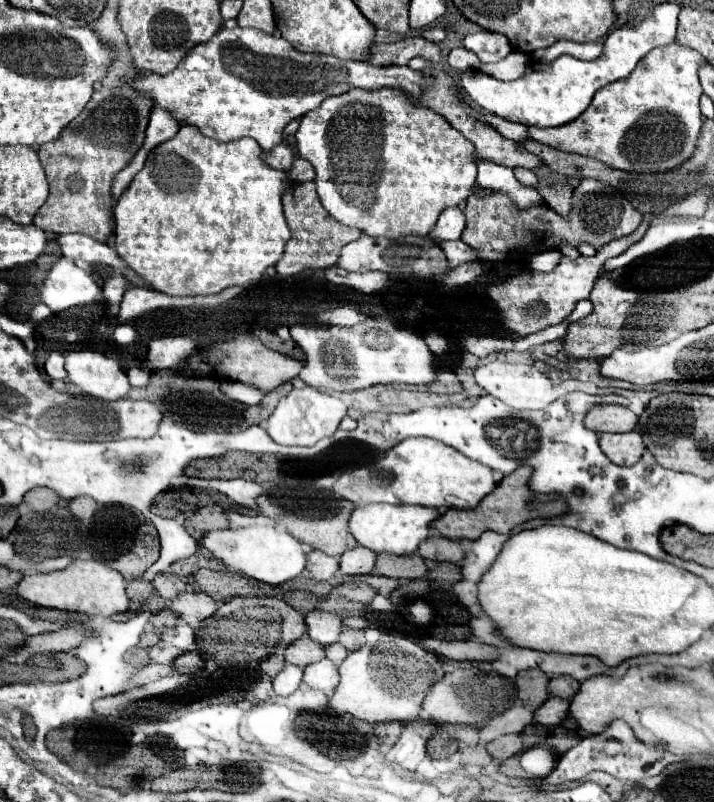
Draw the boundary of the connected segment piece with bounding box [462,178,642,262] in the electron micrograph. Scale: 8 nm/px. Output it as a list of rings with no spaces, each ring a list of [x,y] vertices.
[[[584,178],[580,186],[574,190],[570,218],[558,216],[546,204],[518,212],[510,204],[510,200],[500,194],[484,194],[484,196],[470,194],[466,200],[464,214],[468,222],[462,232],[462,240],[478,252],[480,260],[490,262],[500,262],[506,260],[508,256],[516,256],[520,254],[520,250],[524,254],[554,250],[558,248],[560,240],[566,240],[572,246],[588,242],[594,248],[600,248],[610,240],[632,234],[642,222],[642,214],[626,200],[624,194],[594,178]]]

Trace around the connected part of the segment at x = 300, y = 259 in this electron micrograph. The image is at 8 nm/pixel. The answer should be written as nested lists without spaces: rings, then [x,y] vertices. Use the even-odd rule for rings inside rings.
[[[304,182],[300,186],[290,186],[284,196],[282,196],[282,206],[284,206],[284,216],[286,222],[292,230],[292,238],[286,244],[284,256],[278,260],[276,270],[280,276],[294,276],[304,272],[306,268],[328,268],[334,266],[334,262],[338,260],[340,248],[352,240],[358,240],[362,232],[358,232],[356,228],[348,228],[344,224],[340,224],[338,220],[334,220],[326,208],[320,204],[320,198],[316,194],[316,186],[314,182]]]

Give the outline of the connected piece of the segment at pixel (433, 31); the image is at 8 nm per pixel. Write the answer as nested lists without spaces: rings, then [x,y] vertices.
[[[428,26],[422,30],[422,38],[430,40],[430,42],[440,42],[444,36],[446,36],[446,30],[438,28],[438,26]]]

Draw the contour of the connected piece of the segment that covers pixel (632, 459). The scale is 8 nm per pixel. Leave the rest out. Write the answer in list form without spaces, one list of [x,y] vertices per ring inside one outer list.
[[[638,432],[626,434],[602,434],[600,436],[602,452],[620,466],[632,466],[640,460],[644,452],[644,442]]]

